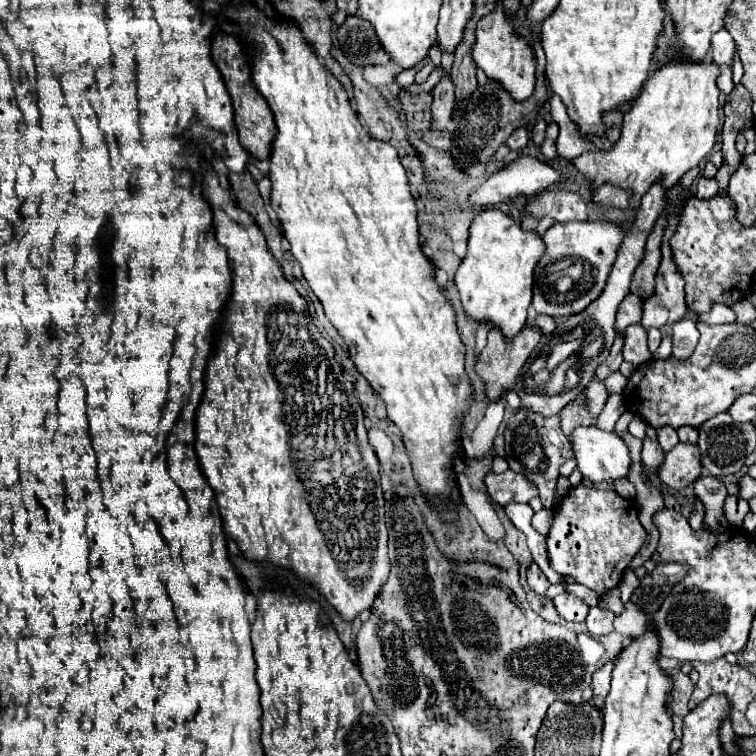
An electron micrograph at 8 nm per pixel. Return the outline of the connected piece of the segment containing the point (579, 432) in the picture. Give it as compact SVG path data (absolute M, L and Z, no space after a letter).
M578 427L572 433L572 449L578 461L578 469L586 479L616 481L628 477L630 451L628 445L616 433L600 431L598 427Z

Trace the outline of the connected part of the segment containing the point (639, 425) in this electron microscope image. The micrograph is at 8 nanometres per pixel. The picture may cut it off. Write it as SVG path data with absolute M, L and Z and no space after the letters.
M636 415L636 417L632 419L632 423L630 423L628 431L630 431L634 437L644 439L644 437L646 437L646 427L648 427L648 425L646 425L646 421L644 421L642 417L638 417L638 415Z

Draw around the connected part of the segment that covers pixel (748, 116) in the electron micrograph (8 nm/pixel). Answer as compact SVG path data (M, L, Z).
M736 85L732 95L726 99L724 105L724 129L722 129L722 157L724 163L720 171L716 173L718 181L718 193L724 193L728 187L730 175L738 169L742 157L736 151L736 137L738 131L744 127L754 125L754 115L752 115L752 99L750 93L744 89L744 85Z

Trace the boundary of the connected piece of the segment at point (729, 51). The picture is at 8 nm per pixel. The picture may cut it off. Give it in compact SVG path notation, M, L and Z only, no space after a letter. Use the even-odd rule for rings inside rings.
M720 29L712 37L712 57L718 65L726 65L726 67L734 65L734 39L726 29Z

